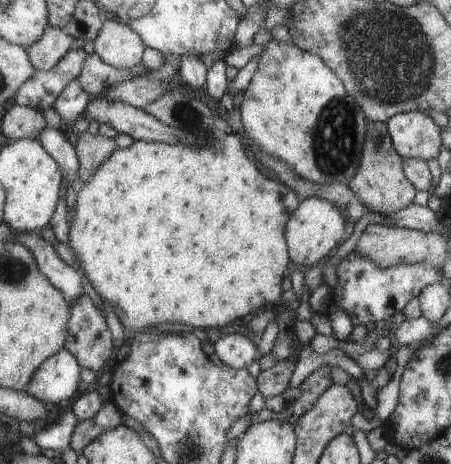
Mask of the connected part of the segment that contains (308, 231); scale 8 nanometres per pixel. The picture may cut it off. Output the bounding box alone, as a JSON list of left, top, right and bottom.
[284,197,344,270]

